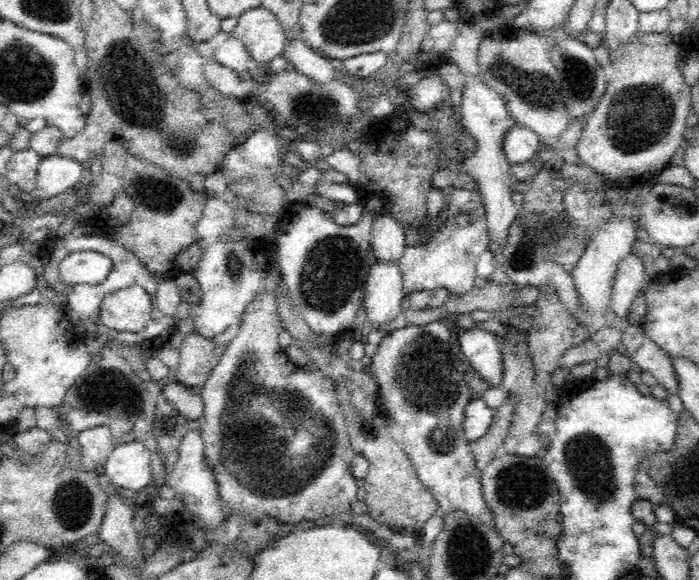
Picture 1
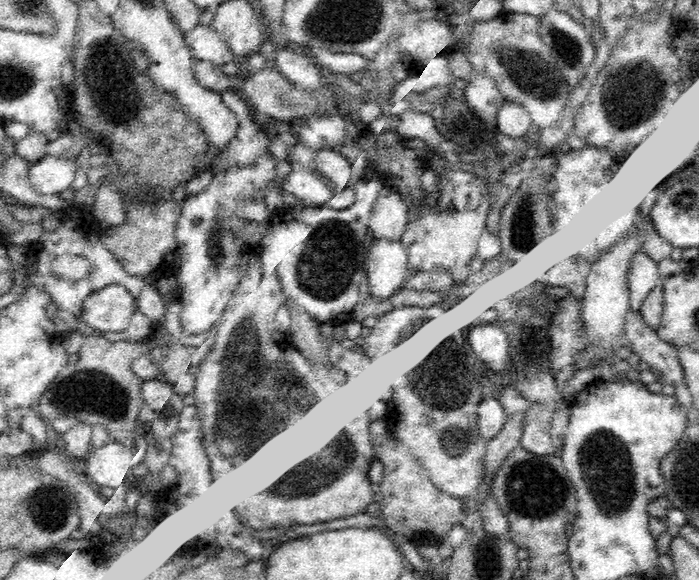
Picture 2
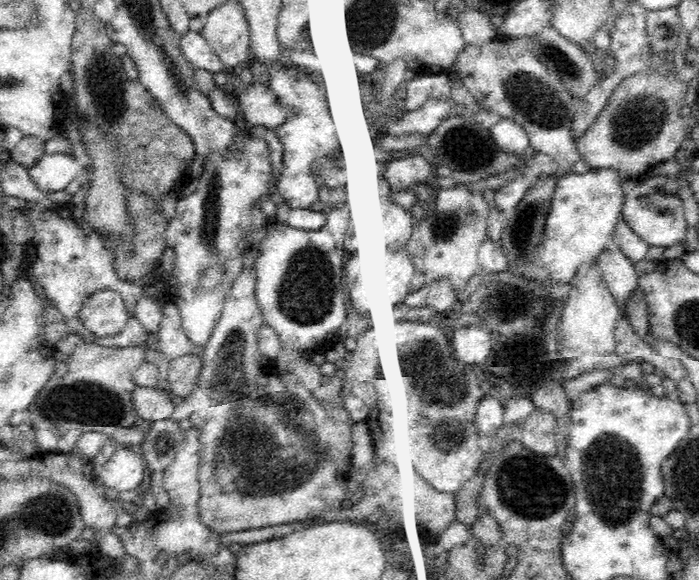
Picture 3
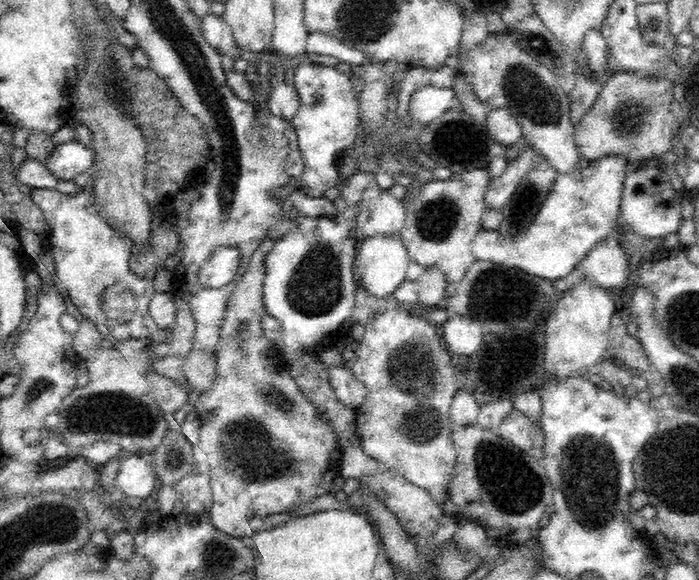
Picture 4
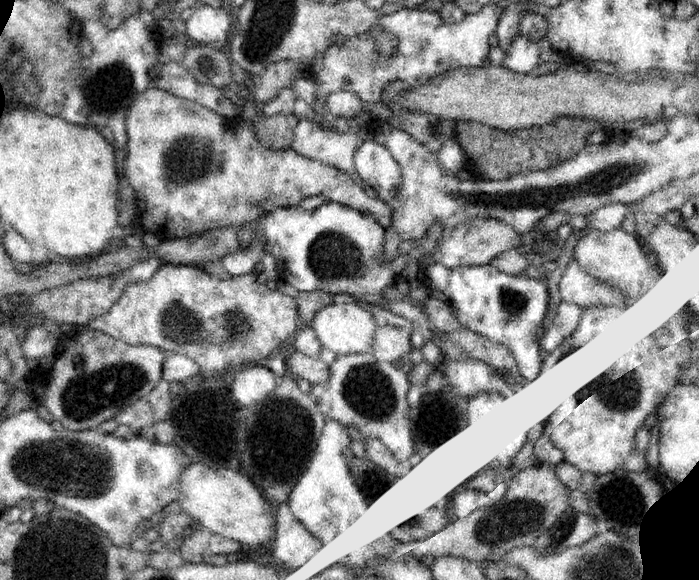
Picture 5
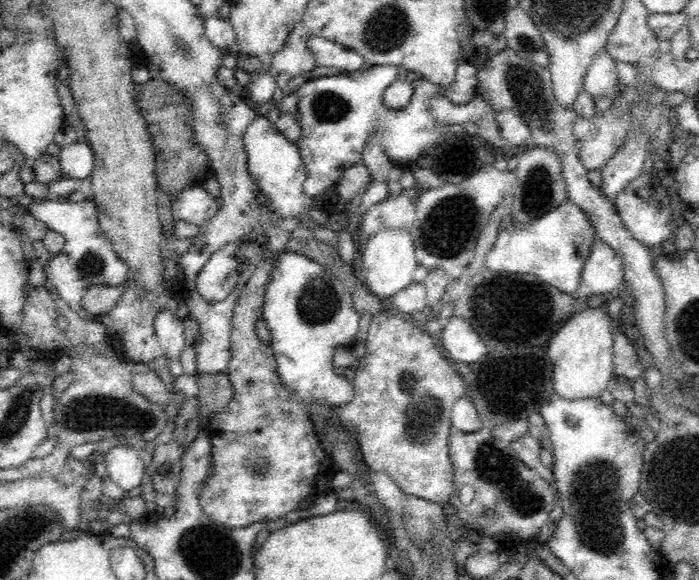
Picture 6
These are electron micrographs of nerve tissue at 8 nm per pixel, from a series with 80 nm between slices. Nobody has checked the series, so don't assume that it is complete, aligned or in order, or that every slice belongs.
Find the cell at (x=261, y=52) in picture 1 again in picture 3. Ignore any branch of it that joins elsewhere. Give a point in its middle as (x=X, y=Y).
(x=226, y=30)

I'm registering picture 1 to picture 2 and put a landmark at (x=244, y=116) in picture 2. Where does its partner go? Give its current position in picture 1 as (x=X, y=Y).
(x=262, y=119)

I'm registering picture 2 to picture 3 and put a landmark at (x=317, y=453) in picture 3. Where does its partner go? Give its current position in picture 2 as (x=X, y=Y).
(x=337, y=454)

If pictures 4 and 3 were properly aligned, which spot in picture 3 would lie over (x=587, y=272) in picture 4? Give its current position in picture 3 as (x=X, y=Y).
(x=591, y=280)

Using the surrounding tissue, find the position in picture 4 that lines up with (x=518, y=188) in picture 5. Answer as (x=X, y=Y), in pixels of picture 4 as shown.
(x=207, y=122)

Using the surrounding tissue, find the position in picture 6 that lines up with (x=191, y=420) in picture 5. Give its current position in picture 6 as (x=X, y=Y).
(x=515, y=394)

